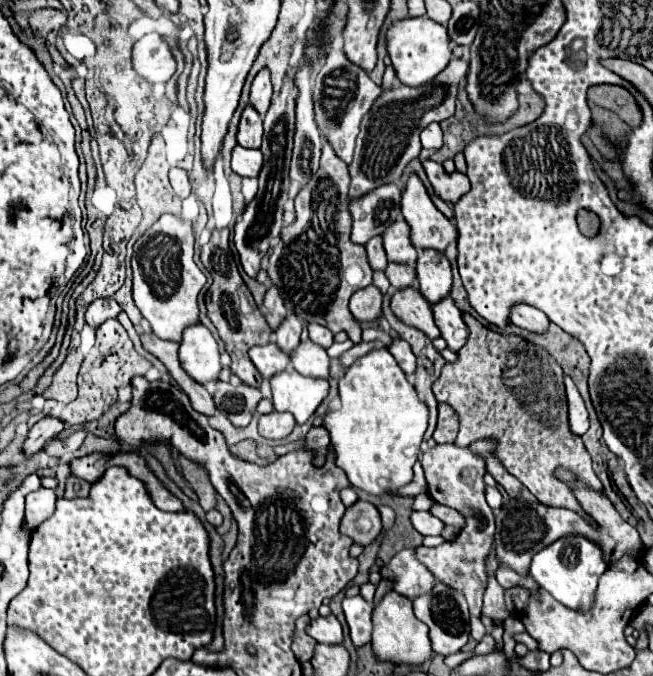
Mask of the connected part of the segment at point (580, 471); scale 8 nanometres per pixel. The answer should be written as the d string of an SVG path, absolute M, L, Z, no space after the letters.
M464 314L464 322L470 330L468 342L458 350L458 362L446 364L442 376L434 382L436 400L450 404L460 418L454 444L468 446L478 438L494 436L498 440L496 454L504 468L544 506L568 508L584 516L572 486L562 482L556 470L570 470L576 480L588 484L596 492L602 492L602 482L592 470L590 454L582 438L568 428L568 406L560 364L548 356L548 350L518 336L494 332L470 314Z

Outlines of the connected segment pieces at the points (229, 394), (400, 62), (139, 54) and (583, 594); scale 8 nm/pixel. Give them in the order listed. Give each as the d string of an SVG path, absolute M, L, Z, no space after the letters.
M218 382L214 392L214 404L220 412L226 414L226 418L236 426L248 426L256 404L260 402L262 394L258 388L252 386L232 386L228 382Z
M428 16L400 20L388 30L388 54L398 74L398 80L402 84L412 88L426 84L428 80L434 80L436 74L440 74L452 58L448 28L444 28L442 24L436 24Z
M150 32L134 44L132 68L148 82L168 82L176 72L176 62L162 36L158 32Z
M566 536L550 544L548 548L540 550L532 558L532 578L538 582L540 588L544 588L548 594L552 594L560 604L576 610L588 610L594 604L598 578L608 568L602 560L600 548L586 538L580 536Z

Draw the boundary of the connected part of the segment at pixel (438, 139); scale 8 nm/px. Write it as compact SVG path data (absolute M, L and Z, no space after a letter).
M432 122L428 124L424 130L422 130L422 146L424 148L432 148L432 150L438 150L442 146L442 128L440 124Z

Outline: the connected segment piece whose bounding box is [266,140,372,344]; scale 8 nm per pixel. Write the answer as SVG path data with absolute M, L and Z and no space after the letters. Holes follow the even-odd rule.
M324 140L322 158L318 172L308 180L308 184L296 196L296 220L282 228L280 242L272 248L268 276L272 284L280 290L284 306L306 322L316 322L330 328L334 334L346 330L354 344L360 342L360 324L354 322L348 300L350 296L372 282L372 268L368 264L368 254L362 244L352 244L350 228L352 216L348 212L350 176L348 164L332 152L328 140ZM358 264L364 270L364 278L358 286L346 282L346 268Z

